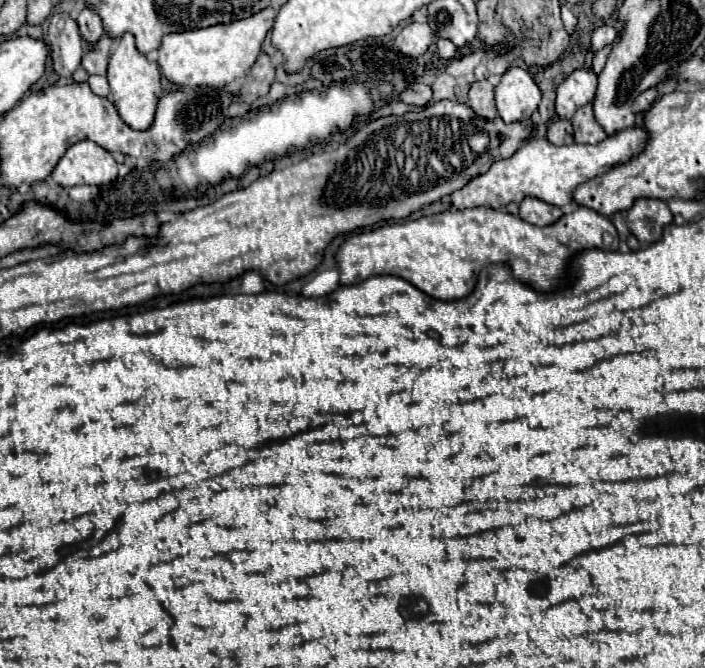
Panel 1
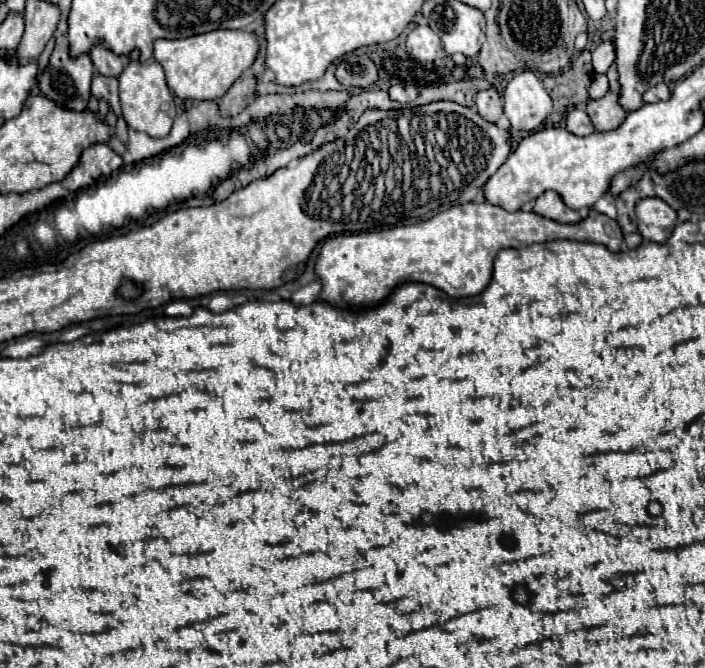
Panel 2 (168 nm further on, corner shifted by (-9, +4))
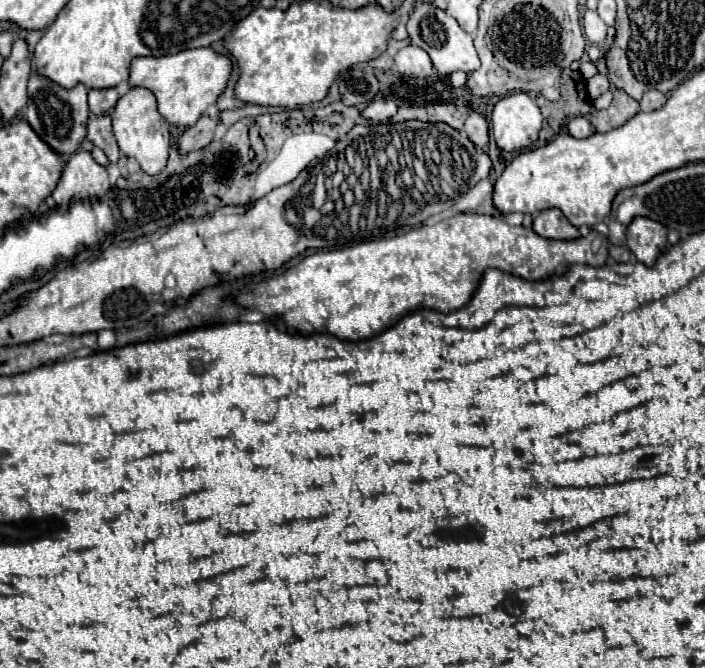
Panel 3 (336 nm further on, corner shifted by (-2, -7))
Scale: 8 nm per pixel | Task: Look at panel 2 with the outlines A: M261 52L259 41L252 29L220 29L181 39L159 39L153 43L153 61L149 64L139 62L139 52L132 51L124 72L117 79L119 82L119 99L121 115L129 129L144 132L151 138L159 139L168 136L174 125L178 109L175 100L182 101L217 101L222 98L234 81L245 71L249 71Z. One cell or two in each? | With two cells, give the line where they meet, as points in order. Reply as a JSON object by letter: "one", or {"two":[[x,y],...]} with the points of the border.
{"A":{"two":[[153,61],[163,70],[169,90],[176,98]]}}

